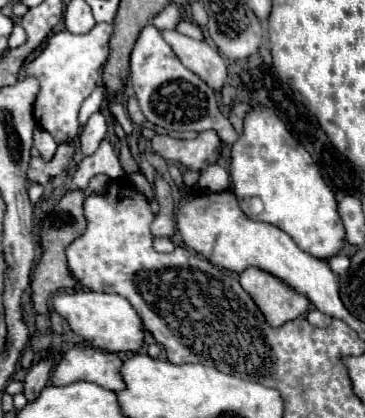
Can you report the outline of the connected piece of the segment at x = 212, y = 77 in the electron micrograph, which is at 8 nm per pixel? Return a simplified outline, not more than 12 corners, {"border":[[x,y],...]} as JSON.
{"border":[[160,34],[186,68],[222,88],[226,62],[208,42]]}

